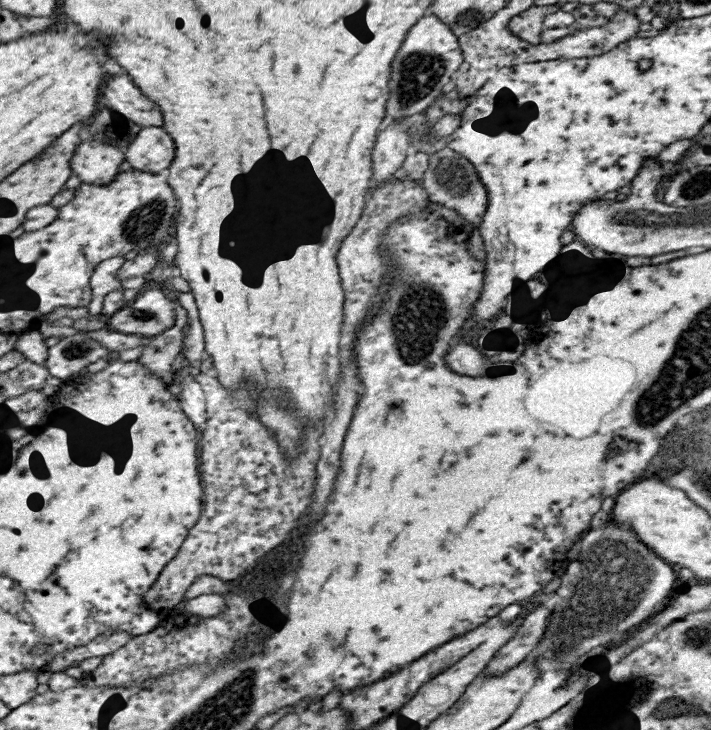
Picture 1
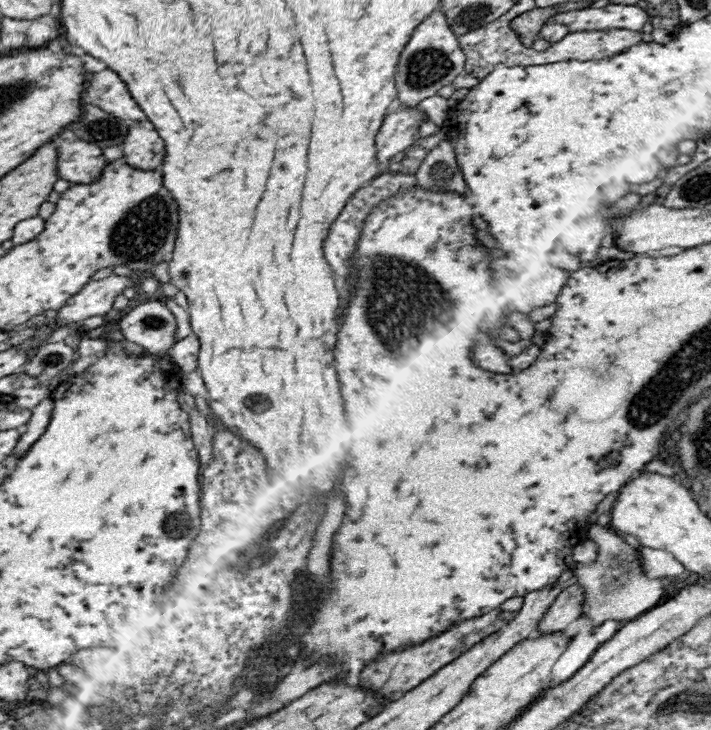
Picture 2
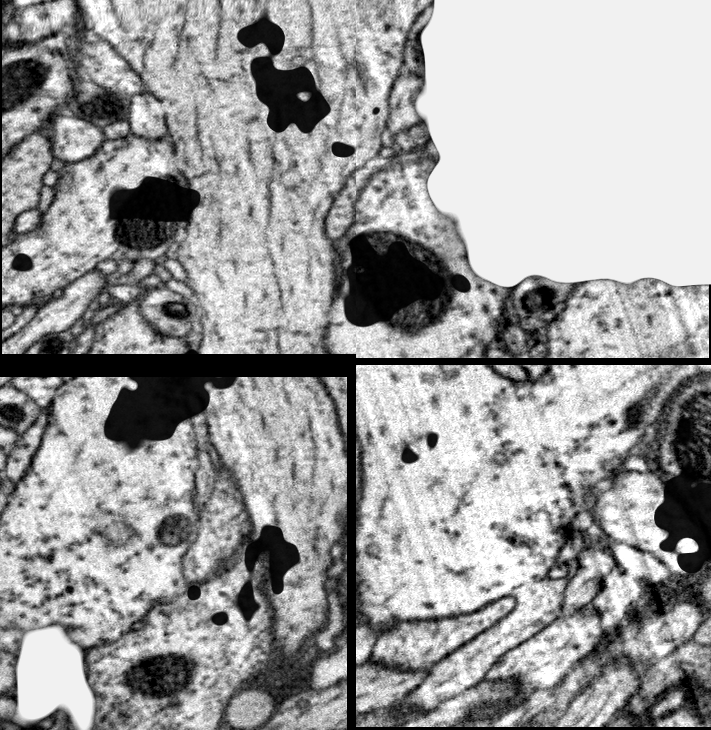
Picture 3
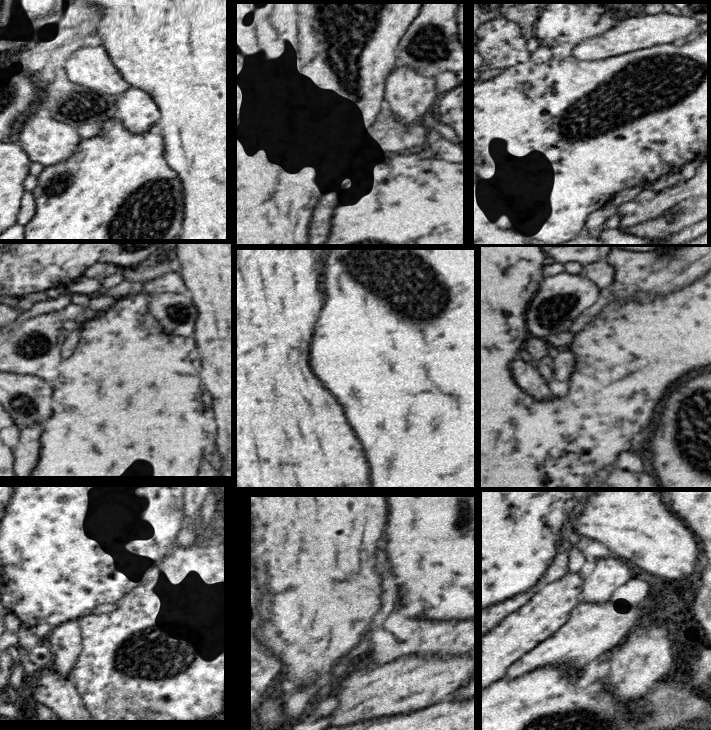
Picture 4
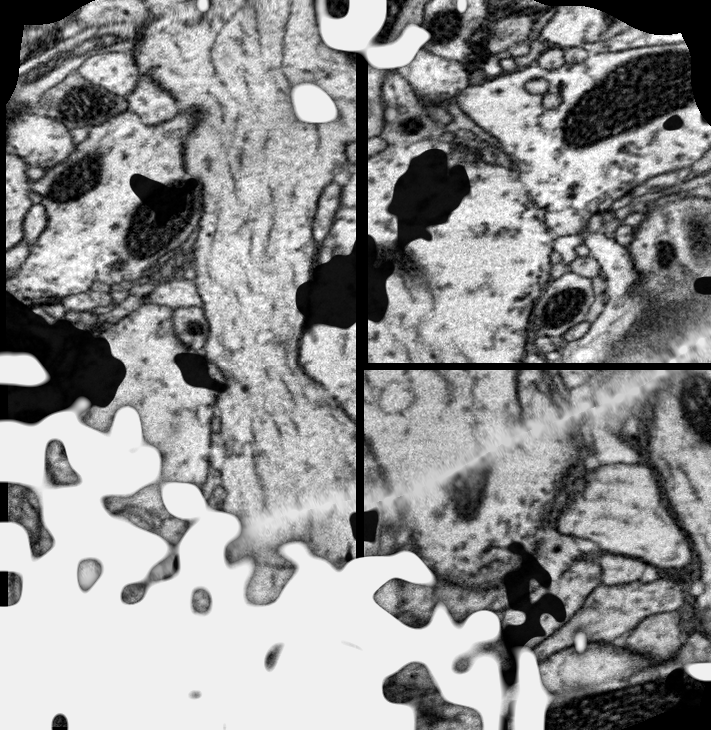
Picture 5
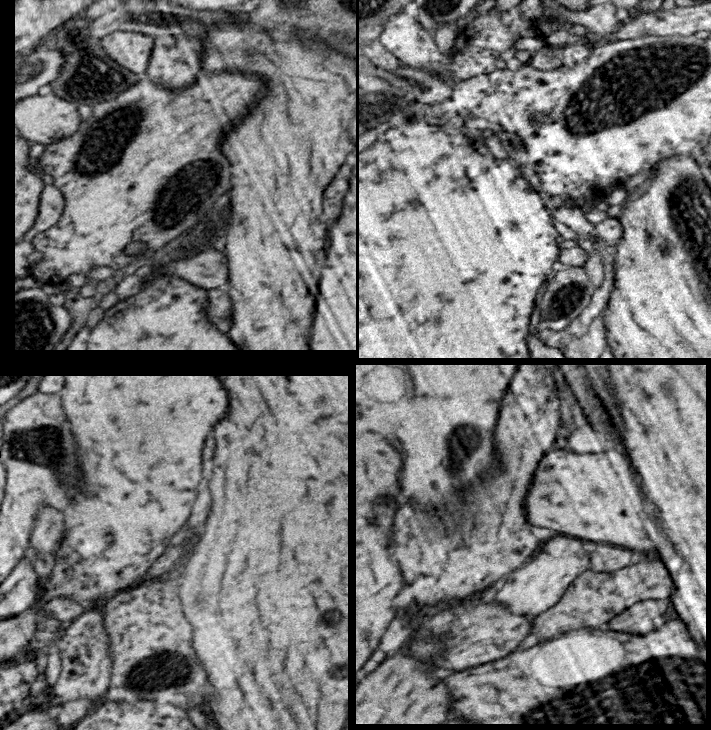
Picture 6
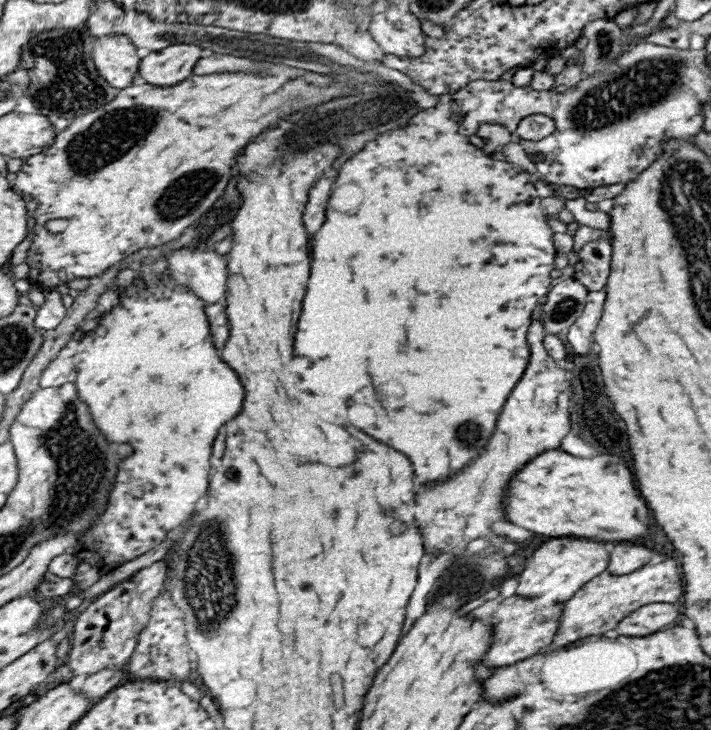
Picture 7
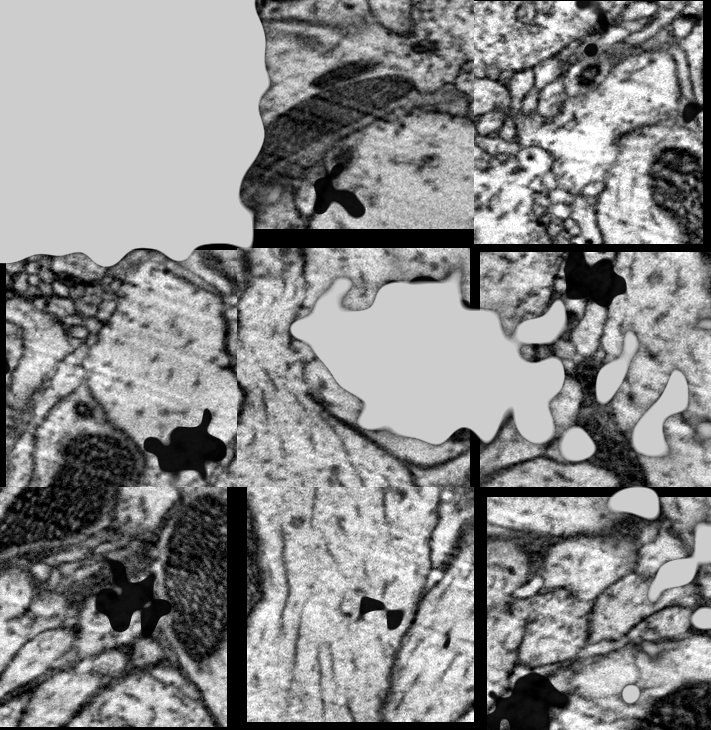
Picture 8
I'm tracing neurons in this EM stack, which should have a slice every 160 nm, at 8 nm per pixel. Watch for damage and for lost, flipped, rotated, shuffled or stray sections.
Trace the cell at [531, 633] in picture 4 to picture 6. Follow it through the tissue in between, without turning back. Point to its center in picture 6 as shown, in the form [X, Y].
[534, 587]

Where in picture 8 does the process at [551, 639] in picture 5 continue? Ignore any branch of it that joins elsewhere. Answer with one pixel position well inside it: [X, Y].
[629, 601]

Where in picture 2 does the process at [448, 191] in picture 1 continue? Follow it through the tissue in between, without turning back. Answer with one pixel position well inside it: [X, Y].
[438, 171]

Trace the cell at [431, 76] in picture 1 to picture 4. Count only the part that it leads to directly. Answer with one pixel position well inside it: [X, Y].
[430, 44]

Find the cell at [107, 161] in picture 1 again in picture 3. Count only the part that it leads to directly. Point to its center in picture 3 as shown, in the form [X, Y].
[74, 140]

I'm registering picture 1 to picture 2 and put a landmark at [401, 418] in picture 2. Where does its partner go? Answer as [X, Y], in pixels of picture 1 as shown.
[398, 425]

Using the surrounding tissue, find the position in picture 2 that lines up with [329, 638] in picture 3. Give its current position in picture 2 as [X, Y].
[343, 622]

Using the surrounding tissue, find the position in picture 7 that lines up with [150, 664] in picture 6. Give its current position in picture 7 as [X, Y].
[158, 653]

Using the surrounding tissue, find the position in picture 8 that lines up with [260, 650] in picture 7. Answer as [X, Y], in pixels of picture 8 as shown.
[270, 641]

